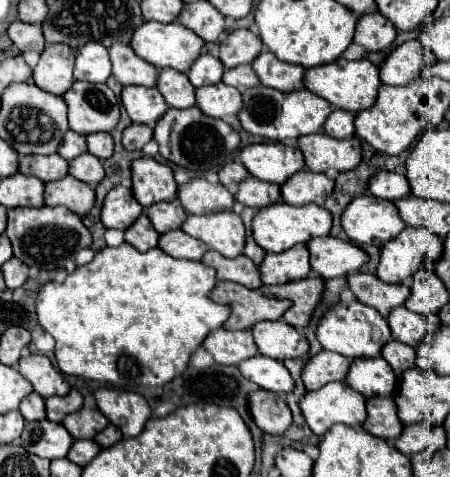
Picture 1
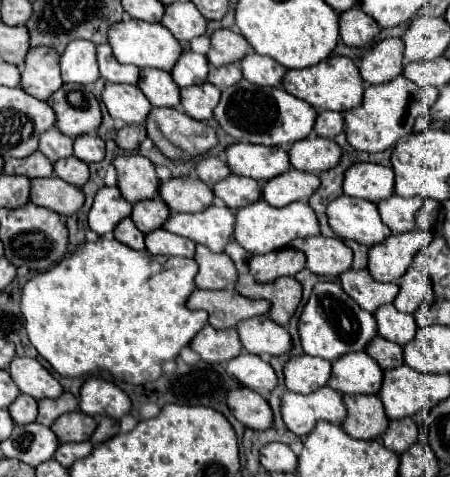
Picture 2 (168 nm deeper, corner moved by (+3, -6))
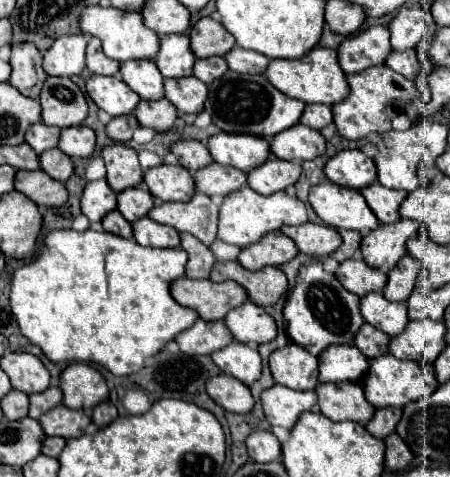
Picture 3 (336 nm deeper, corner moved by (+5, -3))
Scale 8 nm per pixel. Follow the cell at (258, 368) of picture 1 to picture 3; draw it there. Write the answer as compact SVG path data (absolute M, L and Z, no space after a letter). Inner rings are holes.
M232 341L224 349L214 351L210 357L220 367L222 373L238 377L244 385L250 385L260 377L262 361L254 347Z

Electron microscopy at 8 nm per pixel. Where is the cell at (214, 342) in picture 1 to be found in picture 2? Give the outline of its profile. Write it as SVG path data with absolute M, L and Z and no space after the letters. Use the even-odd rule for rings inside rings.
M206 324L190 342L190 348L200 354L204 362L214 364L226 364L234 356L242 354L242 342L238 338L236 330L216 330L210 324Z

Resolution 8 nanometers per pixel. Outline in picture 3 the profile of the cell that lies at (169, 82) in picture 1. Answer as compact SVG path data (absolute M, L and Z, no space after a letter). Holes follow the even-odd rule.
M136 59L120 63L122 81L142 99L164 97L164 77L150 59Z

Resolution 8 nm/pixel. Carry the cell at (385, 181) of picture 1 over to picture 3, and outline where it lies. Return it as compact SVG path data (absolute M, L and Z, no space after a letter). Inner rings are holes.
M344 149L326 161L324 175L336 185L362 189L376 183L376 165L360 149Z

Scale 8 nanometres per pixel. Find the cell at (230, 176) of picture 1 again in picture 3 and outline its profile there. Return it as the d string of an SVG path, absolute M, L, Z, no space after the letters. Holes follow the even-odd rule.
M180 139L170 149L176 155L178 163L186 167L190 173L194 173L194 169L202 169L202 165L212 163L212 155L208 153L208 147L200 141Z

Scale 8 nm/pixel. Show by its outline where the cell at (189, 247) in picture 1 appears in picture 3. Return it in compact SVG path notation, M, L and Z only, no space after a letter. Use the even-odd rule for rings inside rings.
M142 217L132 223L134 241L142 247L180 247L180 235L176 229L156 223L150 217Z

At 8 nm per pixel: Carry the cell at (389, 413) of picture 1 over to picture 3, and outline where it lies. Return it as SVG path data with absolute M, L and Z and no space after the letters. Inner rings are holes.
M322 383L316 387L320 413L332 421L368 423L372 419L372 405L364 397L360 383Z

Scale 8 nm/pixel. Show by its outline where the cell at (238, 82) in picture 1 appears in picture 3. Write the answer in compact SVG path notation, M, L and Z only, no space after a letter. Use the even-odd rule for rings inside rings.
M206 57L206 59L196 59L194 63L194 77L204 81L206 85L222 77L224 71L228 71L224 57Z

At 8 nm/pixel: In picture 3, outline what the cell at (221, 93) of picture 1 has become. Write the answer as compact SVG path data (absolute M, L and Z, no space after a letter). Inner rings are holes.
M180 77L164 81L164 97L180 113L200 113L208 97L208 87L196 77Z

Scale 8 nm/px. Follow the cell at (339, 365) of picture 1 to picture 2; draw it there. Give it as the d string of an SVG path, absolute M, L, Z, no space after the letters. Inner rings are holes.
M308 354L292 358L284 366L286 388L298 394L312 394L318 388L326 386L332 374L332 364L322 358L314 358Z

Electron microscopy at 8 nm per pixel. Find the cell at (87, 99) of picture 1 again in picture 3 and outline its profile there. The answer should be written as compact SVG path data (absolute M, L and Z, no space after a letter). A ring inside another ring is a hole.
M48 77L40 91L42 121L60 129L78 125L88 115L84 93L68 77Z

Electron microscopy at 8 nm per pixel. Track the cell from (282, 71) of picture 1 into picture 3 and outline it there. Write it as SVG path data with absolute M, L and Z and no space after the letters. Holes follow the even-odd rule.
M234 45L226 55L224 55L228 67L236 73L264 73L264 69L268 67L268 57L264 57L262 53L256 51L248 51L242 49L238 45Z

